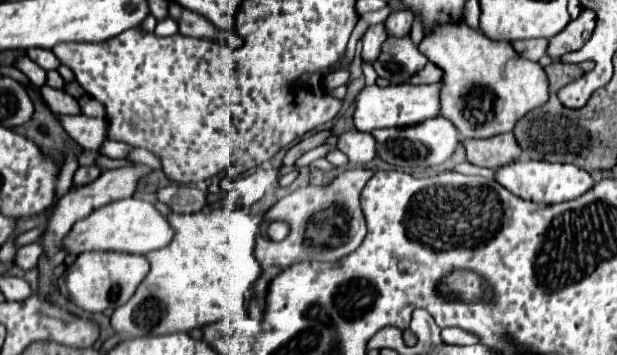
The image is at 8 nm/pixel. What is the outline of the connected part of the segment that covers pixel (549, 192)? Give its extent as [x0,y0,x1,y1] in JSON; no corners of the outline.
[495,160,595,204]

